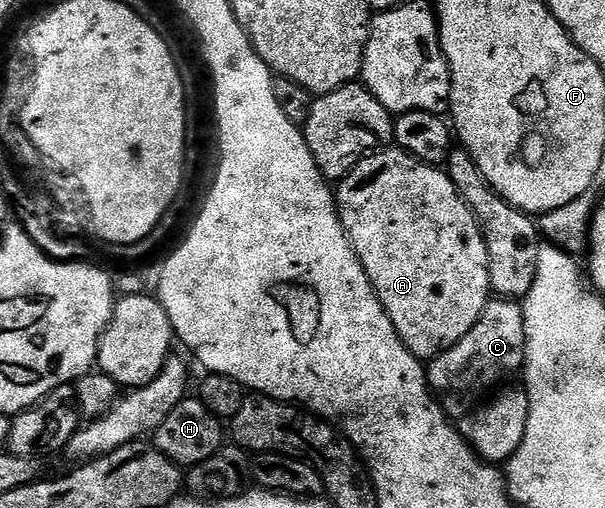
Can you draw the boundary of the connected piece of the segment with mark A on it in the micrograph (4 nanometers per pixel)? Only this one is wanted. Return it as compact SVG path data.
M393 145L388 149L375 151L363 161L359 161L355 165L355 169L351 169L349 174L336 184L335 198L343 229L349 234L351 245L367 273L367 277L371 281L387 317L391 317L391 325L395 325L403 345L407 345L409 352L422 361L432 361L447 349L451 349L459 341L463 341L463 337L467 337L467 333L471 333L471 329L475 329L483 309L491 301L489 258L487 257L487 245L481 232L481 226L477 224L477 218L473 215L473 210L463 201L463 197L457 191L457 186L451 182L448 174L440 166L419 161L413 155L409 155L402 151L400 147Z

